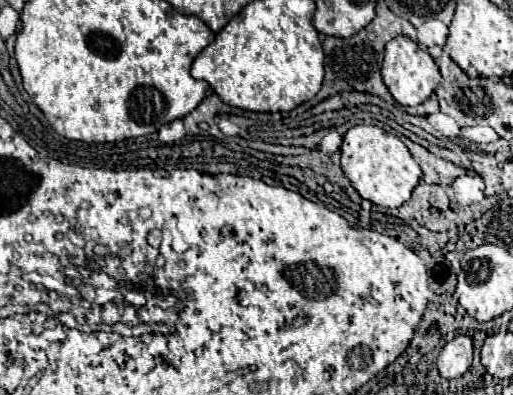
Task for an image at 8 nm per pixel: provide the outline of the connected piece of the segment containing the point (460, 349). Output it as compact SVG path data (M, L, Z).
M457 335L449 343L445 343L445 347L441 349L437 357L437 369L441 377L453 379L453 377L461 377L463 373L467 373L471 367L471 361L473 361L471 337Z

